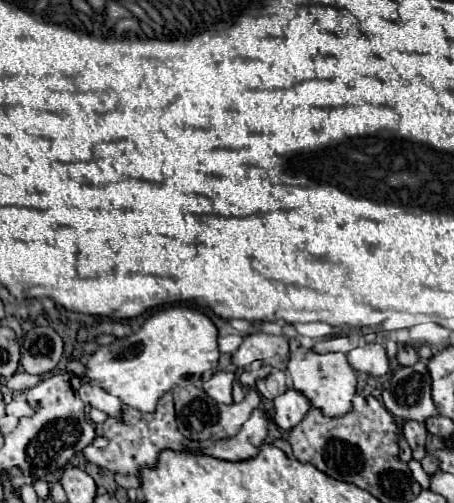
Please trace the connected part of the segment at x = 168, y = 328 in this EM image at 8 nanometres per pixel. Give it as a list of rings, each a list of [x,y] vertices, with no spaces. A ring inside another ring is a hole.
[[[183,304],[163,309],[152,314],[139,332],[99,346],[89,354],[81,378],[121,398],[123,404],[135,410],[155,412],[157,400],[165,392],[173,390],[177,384],[193,384],[207,370],[217,368],[219,348],[215,324],[205,314]]]

